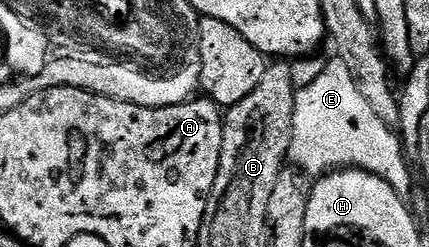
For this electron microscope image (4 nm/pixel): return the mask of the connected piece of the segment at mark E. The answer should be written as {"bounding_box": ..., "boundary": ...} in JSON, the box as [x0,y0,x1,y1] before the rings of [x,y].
{"bounding_box":[287,56,412,195],"boundary":[[[333,56],[322,71],[306,86],[301,86],[295,97],[294,125],[291,126],[291,143],[287,160],[313,177],[331,170],[355,169],[374,173],[387,181],[396,192],[406,195],[412,187],[411,166],[406,158],[401,136],[378,117],[370,101],[359,92],[346,61]]]}

